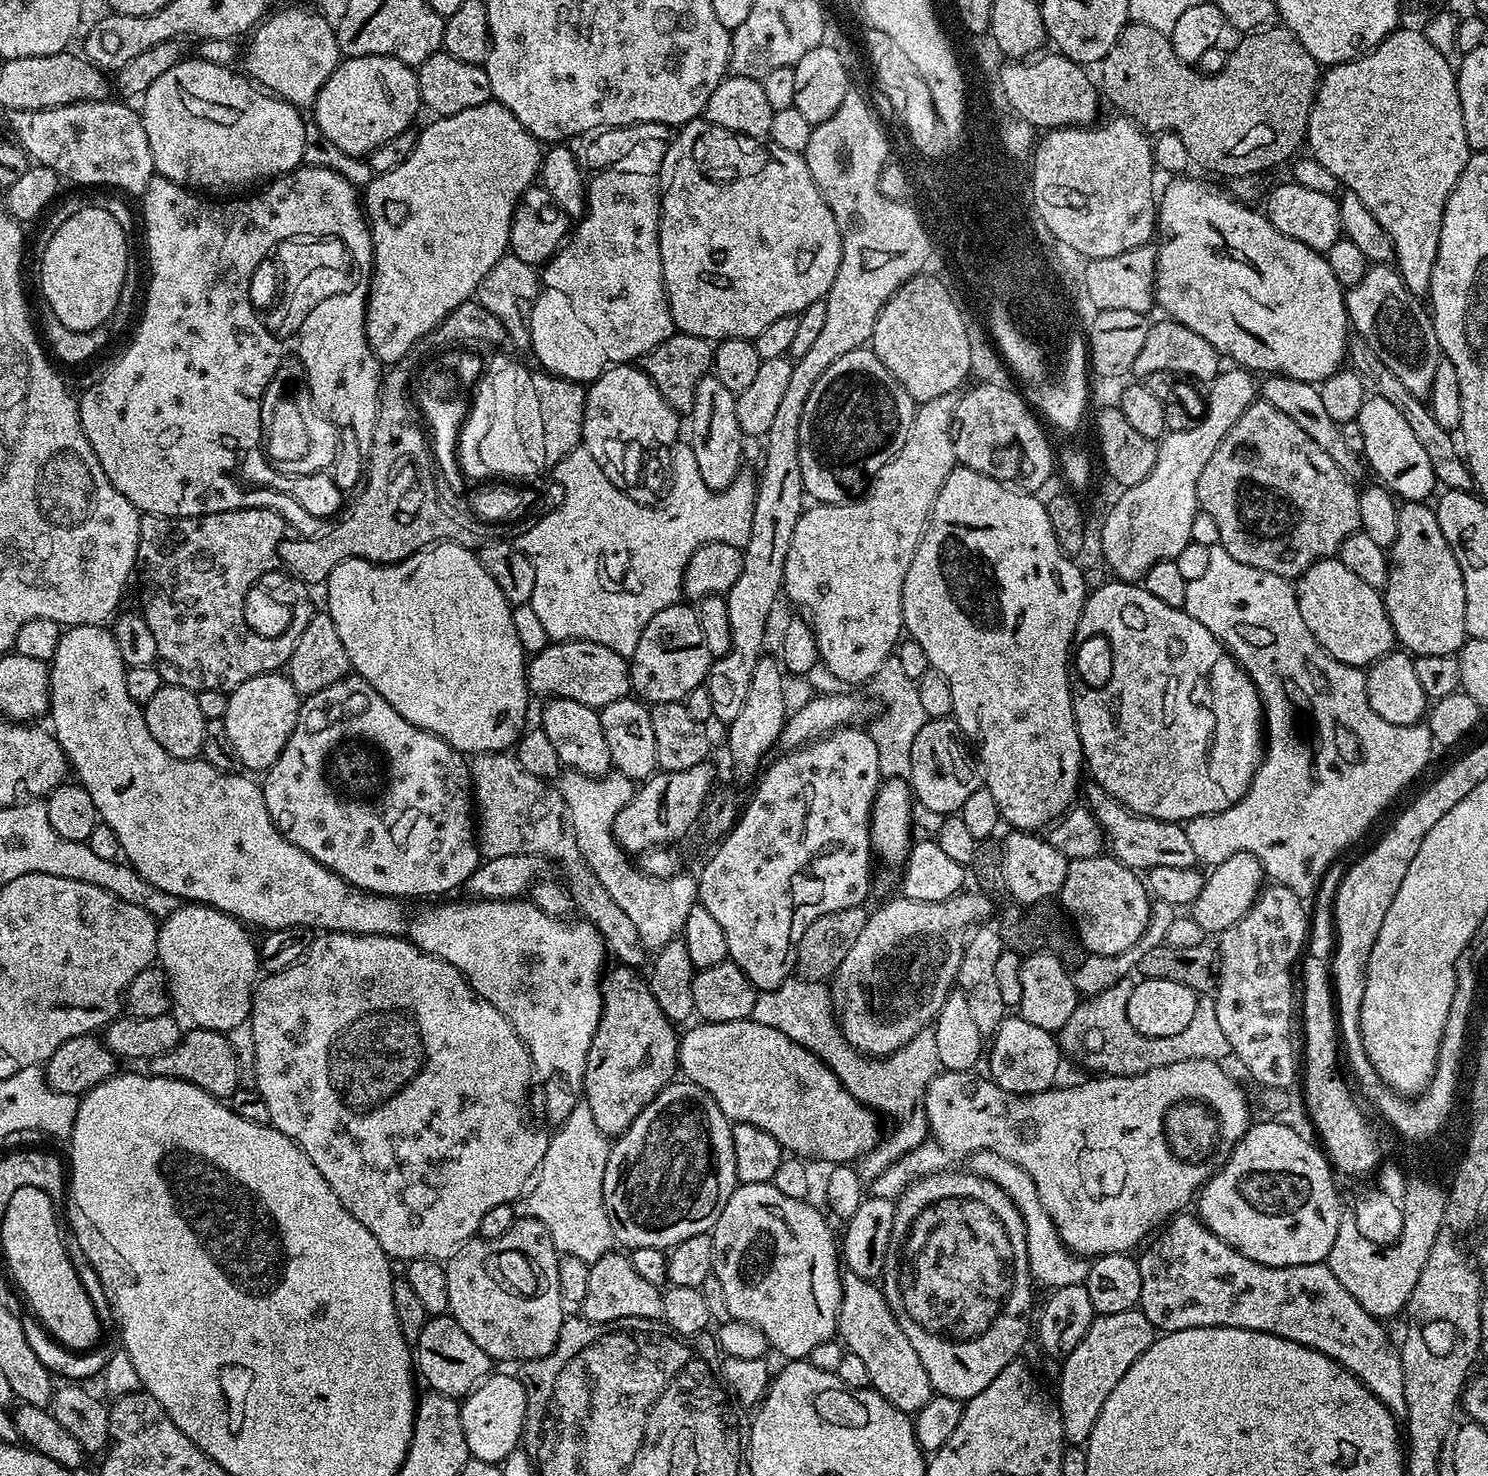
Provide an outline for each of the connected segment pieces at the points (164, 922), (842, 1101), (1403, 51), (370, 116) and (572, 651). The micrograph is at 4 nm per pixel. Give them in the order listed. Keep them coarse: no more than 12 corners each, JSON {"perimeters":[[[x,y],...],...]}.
{"perimeters":[[[217,908],[159,921],[173,1005],[228,1034],[252,1015],[258,944]],[[751,1018],[696,1022],[679,1071],[729,1122],[835,1166],[881,1117]],[[1397,27],[1321,75],[1306,148],[1432,287],[1470,149],[1453,61]],[[341,59],[316,96],[320,132],[367,157],[413,127],[416,73]],[[562,640],[527,661],[529,693],[597,710],[630,692],[629,661]]]}

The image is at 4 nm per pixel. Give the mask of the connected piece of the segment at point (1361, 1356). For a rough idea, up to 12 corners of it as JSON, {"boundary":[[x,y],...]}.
{"boundary":[[1199,1215],[1139,1253],[1161,1333],[1269,1332],[1407,1417],[1397,1341],[1327,1263],[1266,1266]]}

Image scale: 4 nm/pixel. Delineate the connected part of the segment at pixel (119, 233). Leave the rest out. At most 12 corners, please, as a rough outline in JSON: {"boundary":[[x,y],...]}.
{"boundary":[[80,208],[40,260],[47,311],[105,327],[128,276],[128,236]]}

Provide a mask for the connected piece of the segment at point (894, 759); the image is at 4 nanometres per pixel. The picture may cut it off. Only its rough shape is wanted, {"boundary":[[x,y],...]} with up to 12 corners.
{"boundary":[[895,654],[870,681],[884,703],[870,724],[881,777],[908,780],[926,719]]}

